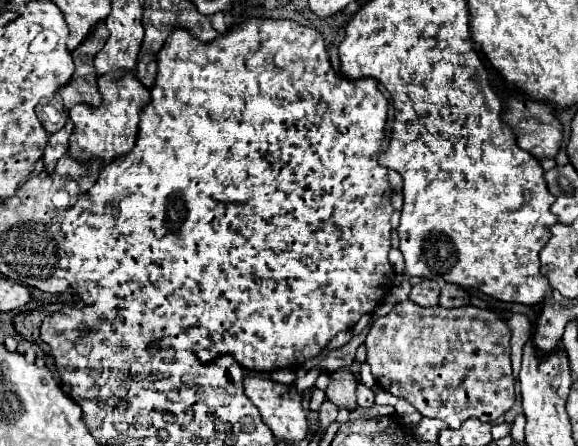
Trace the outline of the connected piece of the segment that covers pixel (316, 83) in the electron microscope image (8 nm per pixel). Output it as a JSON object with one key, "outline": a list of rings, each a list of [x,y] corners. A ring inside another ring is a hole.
{"outline":[[[249,19],[249,21],[247,21],[247,23],[241,23],[241,25],[237,25],[237,27],[233,27],[233,29],[231,29],[231,31],[227,31],[227,33],[225,33],[225,35],[221,35],[221,37],[219,37],[219,39],[215,39],[215,41],[211,41],[211,43],[201,43],[201,41],[199,41],[199,39],[195,39],[195,37],[191,37],[191,35],[189,35],[189,33],[187,33],[187,31],[183,31],[183,29],[181,29],[181,31],[173,31],[173,35],[171,35],[171,37],[169,37],[169,39],[167,39],[167,41],[165,41],[165,45],[163,45],[163,49],[161,49],[161,51],[159,51],[159,55],[157,55],[157,65],[159,65],[159,71],[157,71],[157,81],[155,81],[155,85],[153,85],[153,89],[151,89],[151,101],[149,101],[149,105],[147,105],[147,107],[145,107],[145,109],[143,109],[143,111],[141,111],[141,123],[139,123],[139,133],[137,133],[137,141],[135,141],[135,147],[133,147],[133,151],[131,151],[131,153],[129,153],[129,155],[125,155],[125,157],[121,157],[121,159],[119,159],[119,161],[117,161],[117,163],[115,163],[115,161],[113,161],[113,163],[109,163],[109,165],[107,165],[107,167],[103,167],[103,169],[101,169],[101,173],[99,173],[99,177],[97,177],[97,181],[95,181],[95,185],[93,185],[93,187],[91,187],[91,189],[89,189],[89,191],[87,191],[87,193],[85,193],[85,195],[81,195],[81,197],[79,197],[79,201],[77,201],[77,203],[75,203],[75,205],[73,205],[73,207],[71,207],[71,209],[69,209],[69,211],[67,211],[67,215],[65,215],[65,219],[63,219],[63,245],[61,245],[61,251],[65,251],[65,257],[67,257],[67,259],[68,259],[68,266],[67,266],[67,281],[69,281],[69,285],[71,285],[71,289],[73,289],[73,291],[75,291],[75,293],[77,293],[77,295],[79,295],[79,299],[81,299],[81,301],[83,301],[83,303],[85,303],[85,305],[93,305],[93,306],[88,306],[88,307],[93,307],[93,309],[95,309],[95,311],[97,311],[97,313],[99,313],[99,315],[103,315],[103,317],[109,317],[109,319],[111,319],[111,317],[123,317],[123,319],[127,319],[127,323],[129,323],[129,325],[131,325],[131,327],[137,327],[137,333],[139,333],[139,337],[145,337],[145,341],[147,341],[147,343],[155,343],[155,345],[157,345],[157,347],[163,347],[163,349],[171,349],[171,348],[167,348],[167,347],[165,347],[165,344],[164,344],[164,343],[167,343],[167,345],[169,345],[169,347],[173,347],[173,349],[187,349],[187,351],[191,351],[191,353],[193,353],[193,355],[197,355],[197,359],[199,359],[199,363],[209,363],[209,361],[213,361],[213,359],[215,359],[215,357],[221,357],[221,355],[231,355],[231,357],[233,357],[233,359],[237,359],[237,363],[239,363],[239,365],[241,365],[241,367],[245,367],[245,369],[249,369],[249,371],[267,371],[267,373],[271,373],[271,371],[275,371],[275,369],[299,369],[299,367],[301,367],[301,365],[303,365],[303,363],[305,363],[305,361],[307,361],[307,359],[311,359],[311,357],[317,357],[317,355],[319,355],[319,353],[321,353],[321,351],[323,351],[323,349],[325,349],[325,347],[327,347],[327,345],[329,345],[329,341],[331,341],[331,339],[333,339],[333,337],[335,337],[335,335],[337,335],[337,333],[341,333],[341,331],[351,331],[351,329],[353,329],[353,327],[355,327],[355,323],[357,323],[357,321],[359,321],[359,319],[361,319],[361,317],[363,317],[363,315],[365,315],[365,313],[371,313],[371,311],[373,311],[373,309],[375,309],[375,307],[377,307],[377,305],[379,305],[379,301],[381,301],[381,299],[383,299],[383,297],[385,297],[385,295],[387,295],[387,293],[389,293],[389,289],[391,289],[391,283],[393,283],[393,277],[395,277],[395,273],[393,273],[393,269],[391,269],[391,265],[389,265],[389,259],[387,259],[387,253],[389,253],[389,249],[391,249],[391,223],[389,223],[389,219],[391,219],[391,215],[393,215],[393,207],[391,207],[391,195],[393,195],[393,189],[391,189],[391,185],[389,185],[389,179],[387,179],[387,169],[385,169],[385,167],[381,167],[381,165],[379,165],[379,163],[377,163],[377,159],[379,159],[379,153],[381,153],[381,143],[383,143],[383,139],[385,139],[385,123],[387,123],[387,99],[385,99],[385,97],[383,97],[383,95],[381,95],[381,91],[379,91],[379,89],[377,89],[377,81],[375,81],[375,79],[359,79],[359,81],[347,81],[347,79],[343,79],[343,77],[339,77],[339,75],[337,75],[337,73],[335,73],[335,71],[333,71],[333,67],[331,67],[331,65],[329,65],[329,55],[327,55],[327,49],[325,49],[325,41],[323,41],[323,37],[321,37],[321,35],[319,35],[319,33],[317,33],[317,31],[315,31],[315,29],[309,29],[309,27],[303,27],[303,25],[299,25],[299,23],[295,23],[295,21],[287,21],[287,19],[279,19],[279,21],[277,21],[277,19]],[[255,157],[257,157],[257,159],[259,159],[259,157],[261,157],[261,159],[267,159],[267,161],[269,161],[269,165],[267,165],[267,167],[271,167],[271,169],[269,169],[269,171],[271,171],[271,173],[273,173],[273,177],[275,177],[275,175],[279,175],[279,173],[281,173],[281,177],[285,177],[285,183],[283,183],[283,191],[277,191],[277,189],[275,189],[275,179],[273,179],[273,181],[271,181],[271,185],[267,185],[267,187],[265,187],[265,185],[255,185]],[[260,187],[265,187],[265,189],[269,189],[269,193],[267,193],[267,192],[266,192],[266,191],[265,191],[265,192],[260,192]],[[117,193],[127,193],[127,195],[129,195],[129,197],[137,197],[137,221],[135,221],[135,223],[131,223],[131,227],[125,227],[125,223],[121,223],[121,221],[123,221],[123,219],[121,219],[121,217],[113,217],[113,209],[111,209],[111,203],[113,203],[113,199],[115,199],[115,195],[117,195]],[[261,197],[263,197],[263,198],[266,198],[266,199],[268,199],[268,200],[269,200],[269,203],[271,203],[271,205],[269,205],[269,203],[267,203],[267,207],[258,207],[258,205],[266,205],[266,204],[265,204],[265,203],[258,203],[258,200],[257,200],[257,198],[261,198]]]}

